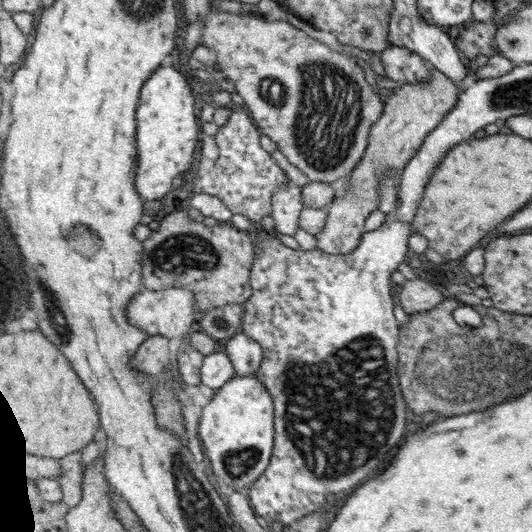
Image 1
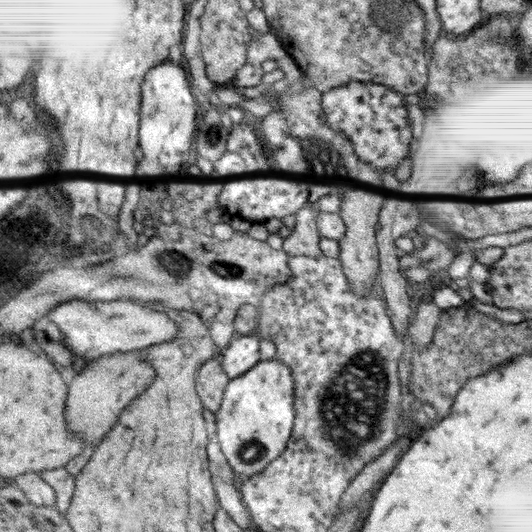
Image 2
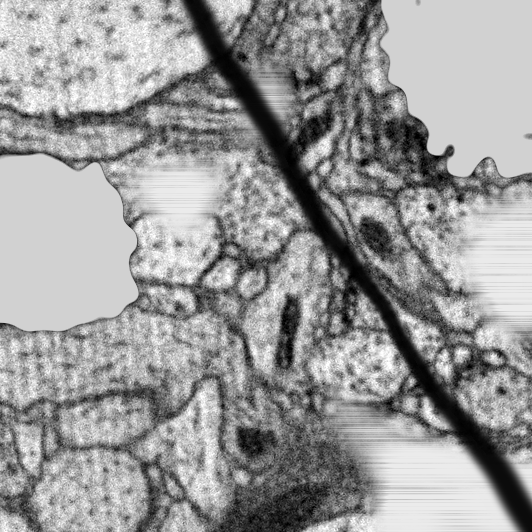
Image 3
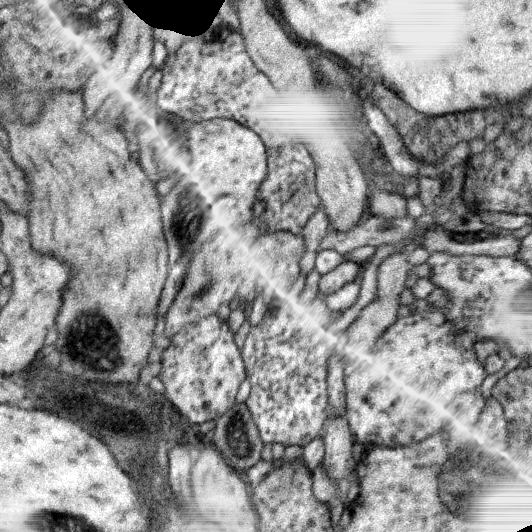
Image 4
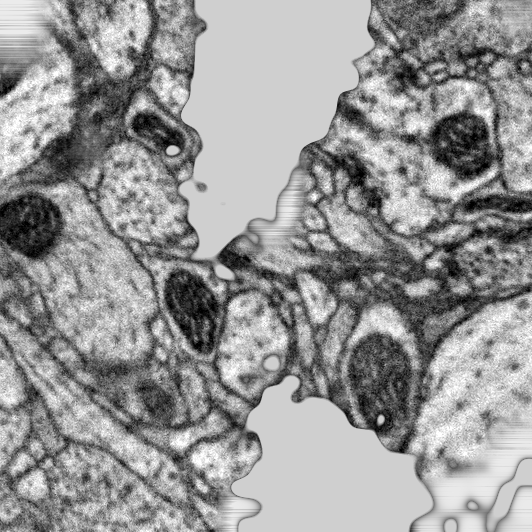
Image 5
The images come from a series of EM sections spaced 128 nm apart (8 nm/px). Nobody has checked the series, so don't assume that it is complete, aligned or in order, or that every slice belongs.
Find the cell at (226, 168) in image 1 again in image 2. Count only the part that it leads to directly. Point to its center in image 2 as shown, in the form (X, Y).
(262, 185)

